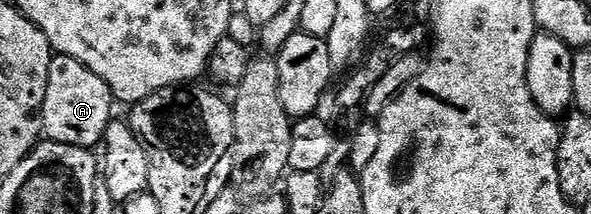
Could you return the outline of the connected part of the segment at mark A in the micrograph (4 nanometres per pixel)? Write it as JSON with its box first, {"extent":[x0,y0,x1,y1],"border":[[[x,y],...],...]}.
{"extent":[40,55,114,149],"border":[[[53,55],[50,62],[50,74],[46,78],[46,98],[42,102],[40,111],[42,132],[47,139],[66,146],[95,149],[95,144],[99,145],[103,141],[108,125],[114,119],[112,104],[114,105],[114,97],[110,86],[106,86],[106,82],[102,82],[102,78],[98,78],[98,74],[94,74],[94,70],[86,70],[86,66],[82,66],[82,62],[69,56]]]}

